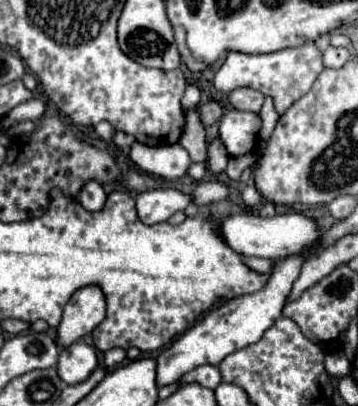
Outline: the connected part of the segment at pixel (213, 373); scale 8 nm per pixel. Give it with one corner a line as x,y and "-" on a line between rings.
201,365
201,367
189,371
187,375
183,375
183,379
179,381
179,387
189,385
189,383
195,383
195,381
199,381
203,387
215,389
215,387
221,383
221,373
219,373
219,369
213,367
213,365

